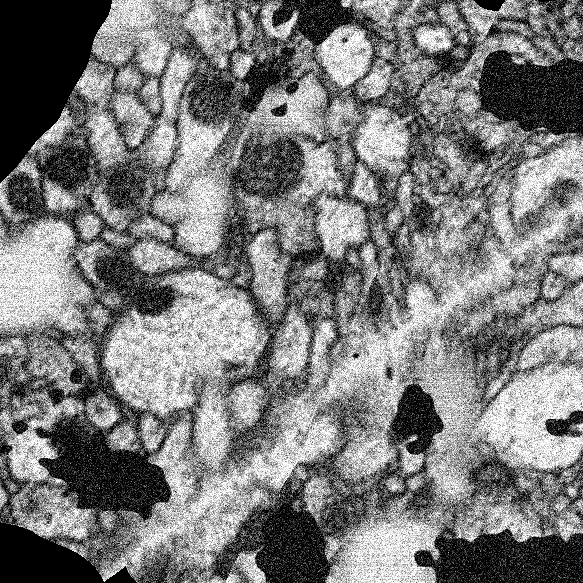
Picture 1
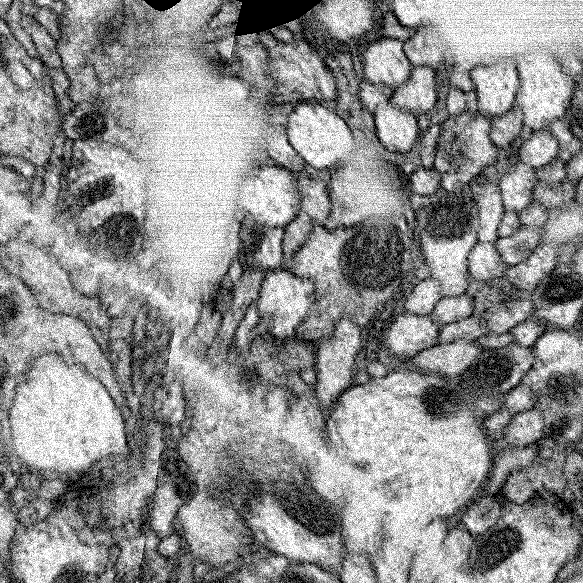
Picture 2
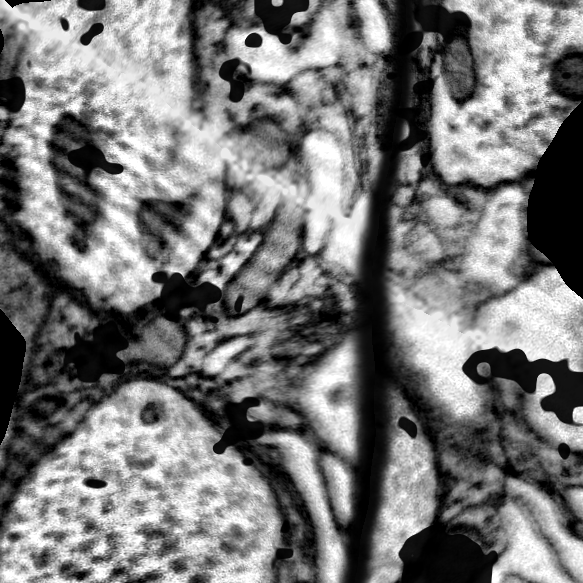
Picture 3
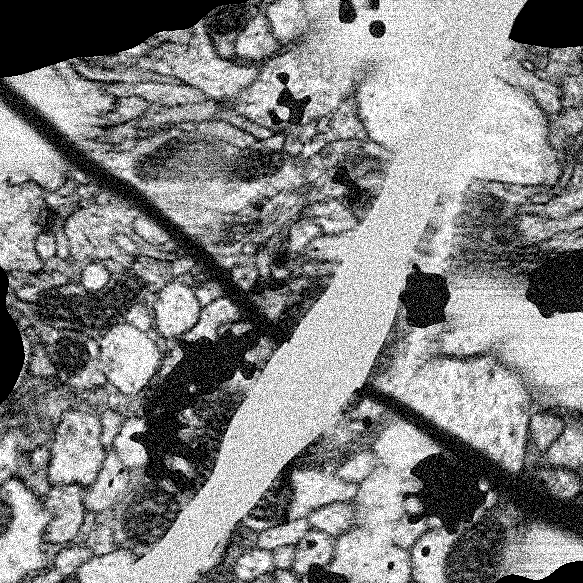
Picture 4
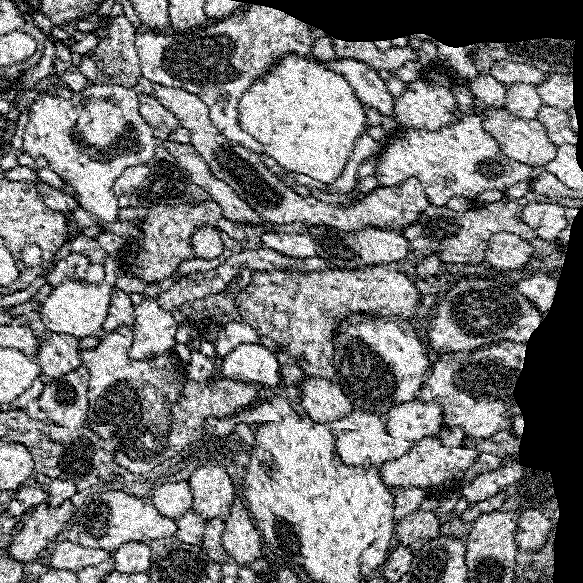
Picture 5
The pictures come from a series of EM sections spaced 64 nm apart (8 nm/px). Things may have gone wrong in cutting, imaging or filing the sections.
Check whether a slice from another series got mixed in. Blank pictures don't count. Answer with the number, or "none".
3

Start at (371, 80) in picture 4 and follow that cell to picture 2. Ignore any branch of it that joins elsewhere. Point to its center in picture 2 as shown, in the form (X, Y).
(62, 422)

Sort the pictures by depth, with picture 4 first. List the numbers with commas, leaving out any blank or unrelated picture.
4, 2, 1, 5

